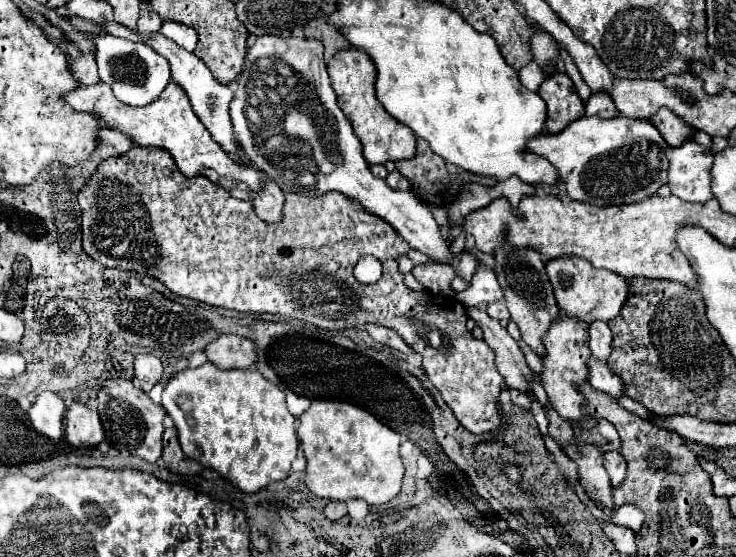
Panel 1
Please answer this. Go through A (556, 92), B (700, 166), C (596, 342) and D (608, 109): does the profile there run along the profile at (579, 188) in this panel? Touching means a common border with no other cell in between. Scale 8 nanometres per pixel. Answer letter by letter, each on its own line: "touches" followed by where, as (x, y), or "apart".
A: touches (564, 127)
B: touches (668, 165)
C: apart
D: touches (602, 117)

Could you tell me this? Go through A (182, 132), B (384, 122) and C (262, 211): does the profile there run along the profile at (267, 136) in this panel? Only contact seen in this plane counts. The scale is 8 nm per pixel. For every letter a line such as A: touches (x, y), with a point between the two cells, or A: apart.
A: touches (254, 165)
B: touches (345, 114)
C: touches (275, 182)

